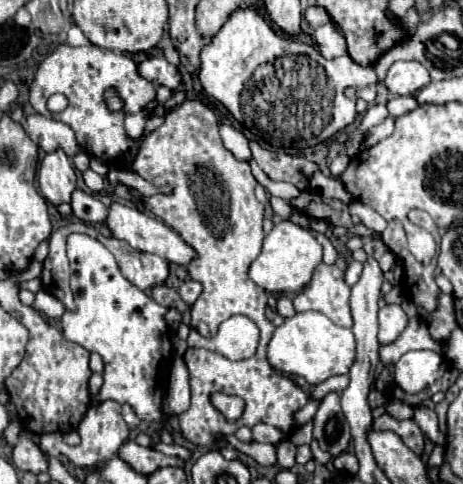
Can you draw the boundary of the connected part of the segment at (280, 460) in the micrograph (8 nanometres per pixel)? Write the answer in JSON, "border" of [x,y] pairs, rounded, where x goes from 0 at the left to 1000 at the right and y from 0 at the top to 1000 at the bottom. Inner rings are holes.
{"border":[[[624,909],[598,921],[598,959],[607,967],[629,967],[637,959],[637,921]]]}

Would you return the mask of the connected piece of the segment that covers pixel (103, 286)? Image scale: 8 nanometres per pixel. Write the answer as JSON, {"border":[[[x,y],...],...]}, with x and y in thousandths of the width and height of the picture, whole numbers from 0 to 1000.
{"border":[[[153,483],[145,492],[145,529],[153,541],[153,599],[162,607],[162,645],[140,645],[132,657],[136,669],[136,694],[149,707],[162,707],[179,715],[192,727],[210,727],[222,740],[222,798],[210,814],[197,818],[197,839],[210,839],[214,831],[227,826],[248,826],[257,835],[279,835],[292,855],[305,868],[317,872],[356,872],[361,860],[348,847],[348,826],[352,826],[352,764],[356,752],[365,748],[374,731],[374,682],[365,678],[356,649],[361,636],[343,632],[326,612],[292,595],[283,583],[274,583],[257,550],[244,533],[244,525],[205,492],[188,483]]]}

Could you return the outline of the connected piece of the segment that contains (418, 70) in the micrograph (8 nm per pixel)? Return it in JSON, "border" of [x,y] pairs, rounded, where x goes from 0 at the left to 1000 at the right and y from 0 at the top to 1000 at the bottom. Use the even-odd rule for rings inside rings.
{"border":[[[853,128],[832,161],[836,186],[853,198],[892,198],[922,174],[927,153],[905,128]]]}

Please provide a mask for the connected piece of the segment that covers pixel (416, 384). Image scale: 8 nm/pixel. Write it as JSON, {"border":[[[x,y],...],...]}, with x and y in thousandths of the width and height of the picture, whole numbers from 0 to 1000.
{"border":[[[892,723],[866,736],[853,756],[853,798],[875,814],[901,814],[965,764],[965,748],[935,723]]]}

